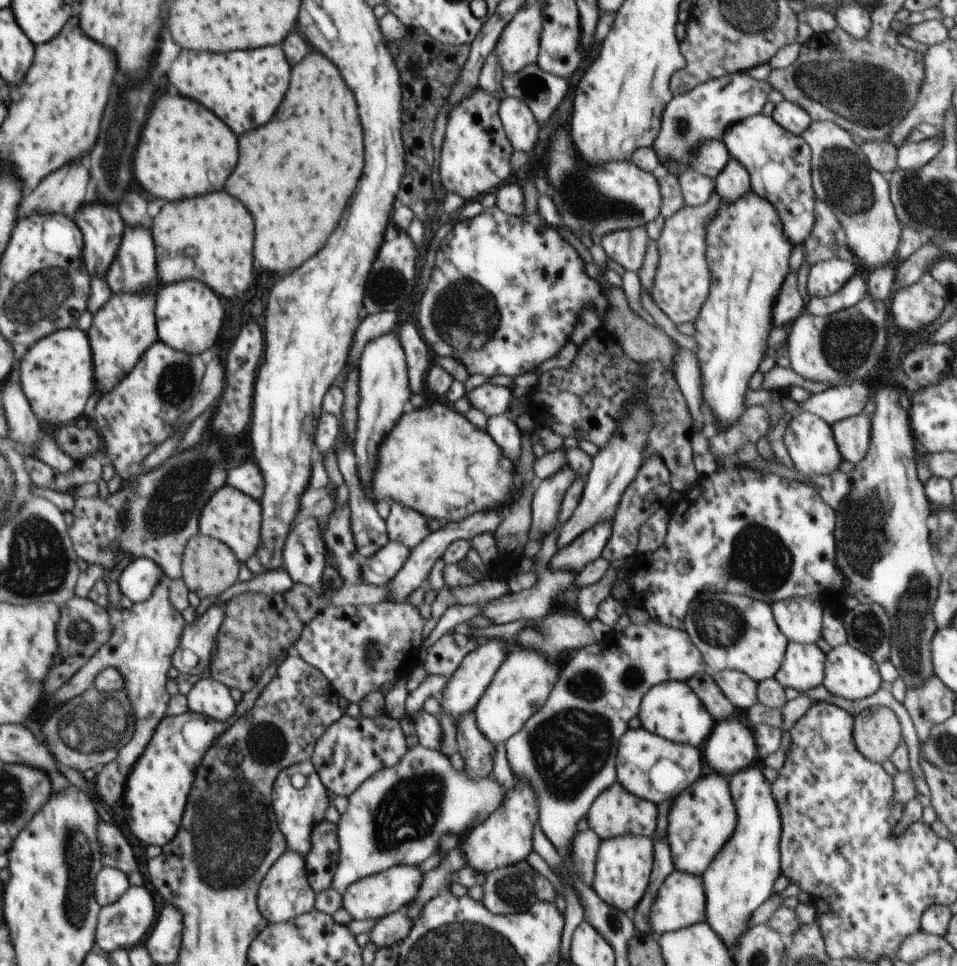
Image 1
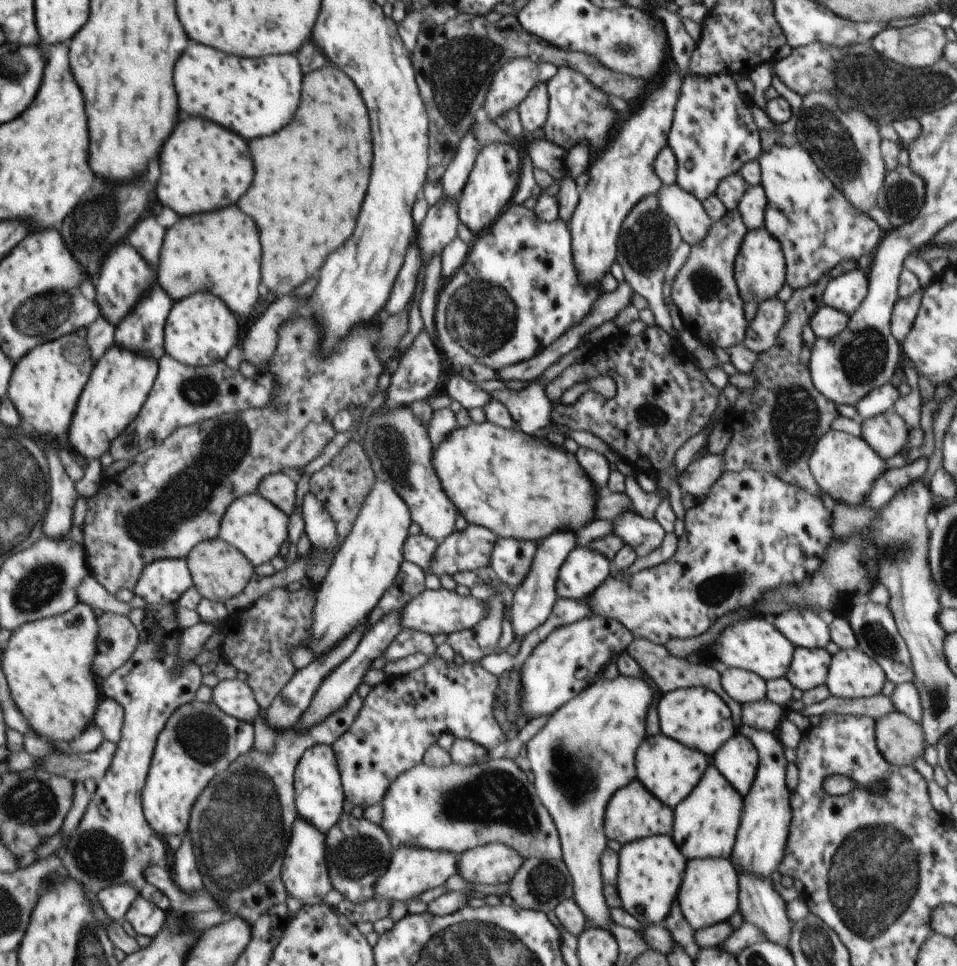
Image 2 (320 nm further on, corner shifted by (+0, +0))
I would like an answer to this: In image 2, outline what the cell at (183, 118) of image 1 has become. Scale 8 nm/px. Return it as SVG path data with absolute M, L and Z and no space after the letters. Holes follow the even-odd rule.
M188 118L180 122L176 136L168 140L164 156L160 156L158 200L180 216L226 208L236 204L250 188L252 176L252 156L248 144L238 134L230 134L230 130L202 118Z

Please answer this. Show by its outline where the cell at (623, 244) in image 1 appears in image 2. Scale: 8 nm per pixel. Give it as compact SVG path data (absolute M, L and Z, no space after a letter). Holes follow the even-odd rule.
M658 193L645 196L628 213L620 227L619 251L617 262L625 274L625 281L633 292L638 292L648 301L649 309L653 312L656 324L662 327L672 338L679 338L679 332L672 325L672 318L664 303L662 286L665 274L676 249L683 243L676 223L660 208Z

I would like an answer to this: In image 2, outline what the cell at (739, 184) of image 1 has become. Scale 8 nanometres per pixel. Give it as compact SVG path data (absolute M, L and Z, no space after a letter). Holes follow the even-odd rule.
M762 185L747 186L744 196L741 196L737 209L749 231L765 228L765 212L768 204Z

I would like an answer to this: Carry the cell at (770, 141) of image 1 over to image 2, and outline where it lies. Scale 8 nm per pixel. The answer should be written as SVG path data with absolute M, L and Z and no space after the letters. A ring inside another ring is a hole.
M774 147L770 152L762 152L757 161L761 168L761 185L768 199L765 228L781 244L785 256L785 283L794 291L814 284L840 263L857 262L877 249L884 235L880 225L849 203L845 194L816 166L807 147Z

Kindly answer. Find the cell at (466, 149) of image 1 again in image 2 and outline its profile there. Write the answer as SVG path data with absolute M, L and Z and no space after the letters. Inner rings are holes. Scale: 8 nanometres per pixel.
M511 144L483 145L476 155L472 172L460 194L459 219L466 224L474 236L478 236L494 224L495 220L511 204L520 181L520 154Z

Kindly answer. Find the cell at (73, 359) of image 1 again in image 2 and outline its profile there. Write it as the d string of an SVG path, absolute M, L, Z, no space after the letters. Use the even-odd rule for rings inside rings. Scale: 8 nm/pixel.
M76 334L66 335L34 347L32 352L28 351L28 354L14 365L15 370L11 376L7 398L16 407L24 424L30 424L38 434L44 436L66 434L70 430L80 390L84 388L92 372L88 348L84 348L78 342Z

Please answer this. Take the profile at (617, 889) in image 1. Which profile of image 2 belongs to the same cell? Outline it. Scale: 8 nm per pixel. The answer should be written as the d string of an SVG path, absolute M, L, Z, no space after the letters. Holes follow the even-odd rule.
M671 835L644 837L622 845L619 852L617 891L621 898L623 910L634 916L643 925L664 923L664 920L670 914L672 902L677 898L677 894L679 893L686 862L688 862L687 858L683 855L683 852L680 852Z

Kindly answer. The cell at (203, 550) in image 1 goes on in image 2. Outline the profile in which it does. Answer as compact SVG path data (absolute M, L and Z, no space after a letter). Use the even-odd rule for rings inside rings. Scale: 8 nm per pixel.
M220 538L197 544L188 553L186 560L193 578L193 586L198 589L202 597L216 602L222 601L224 603L225 600L233 596L242 596L246 584L255 573L254 566L240 550Z

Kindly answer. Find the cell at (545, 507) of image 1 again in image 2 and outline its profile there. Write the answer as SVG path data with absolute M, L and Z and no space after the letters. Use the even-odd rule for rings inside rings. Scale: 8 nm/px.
M558 531L538 542L531 571L526 575L524 582L514 591L511 623L515 634L514 639L518 636L523 640L527 634L548 620L554 603L559 599L556 592L556 581L560 567L576 545L576 537L572 531Z

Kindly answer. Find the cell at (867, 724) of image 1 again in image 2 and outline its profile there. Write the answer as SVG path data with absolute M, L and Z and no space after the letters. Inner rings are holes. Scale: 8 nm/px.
M898 711L875 721L875 739L883 757L897 767L912 765L925 750L921 723Z

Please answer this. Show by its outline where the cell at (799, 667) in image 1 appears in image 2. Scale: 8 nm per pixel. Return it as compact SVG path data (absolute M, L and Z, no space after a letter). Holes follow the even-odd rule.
M795 647L786 678L801 691L825 684L831 654L824 649Z

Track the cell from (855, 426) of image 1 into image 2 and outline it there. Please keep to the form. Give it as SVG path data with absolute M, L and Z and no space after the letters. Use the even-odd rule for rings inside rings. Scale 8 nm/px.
M894 410L866 419L861 425L861 437L884 460L908 446L910 428Z

